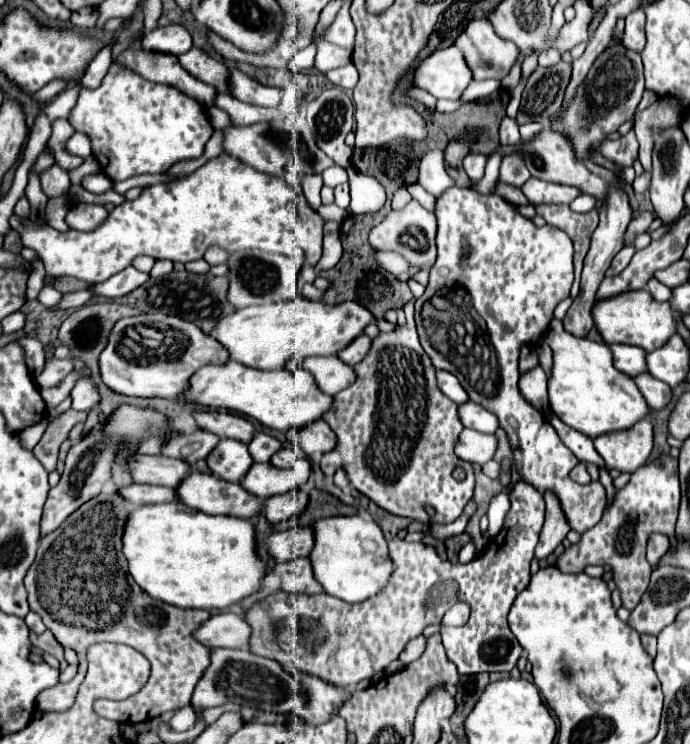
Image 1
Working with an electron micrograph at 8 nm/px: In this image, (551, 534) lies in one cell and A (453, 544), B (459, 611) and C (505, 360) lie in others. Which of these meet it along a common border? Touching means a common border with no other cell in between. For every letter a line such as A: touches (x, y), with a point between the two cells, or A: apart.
A: apart
B: apart
C: touches (561, 506)

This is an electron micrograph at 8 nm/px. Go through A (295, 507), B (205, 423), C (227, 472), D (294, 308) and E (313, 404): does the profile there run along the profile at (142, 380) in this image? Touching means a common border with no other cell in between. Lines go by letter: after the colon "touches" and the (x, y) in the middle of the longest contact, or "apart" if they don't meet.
A: apart
B: apart
C: apart
D: touches (221, 344)
E: touches (198, 371)

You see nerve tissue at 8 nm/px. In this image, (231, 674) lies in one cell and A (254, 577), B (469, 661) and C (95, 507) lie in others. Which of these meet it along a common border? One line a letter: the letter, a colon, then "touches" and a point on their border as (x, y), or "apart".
A: apart
B: touches (271, 658)
C: touches (201, 676)

